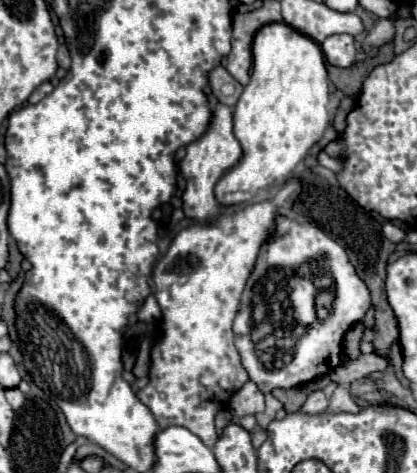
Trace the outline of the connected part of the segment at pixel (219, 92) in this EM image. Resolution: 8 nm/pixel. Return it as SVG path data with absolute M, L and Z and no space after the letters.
M222 66L214 68L208 78L210 78L210 86L212 86L214 96L216 96L222 104L234 106L234 104L238 102L238 98L240 98L240 94L242 94L244 88L242 88L242 84L240 84L238 80L234 80L234 78L226 72L226 68L222 68Z

